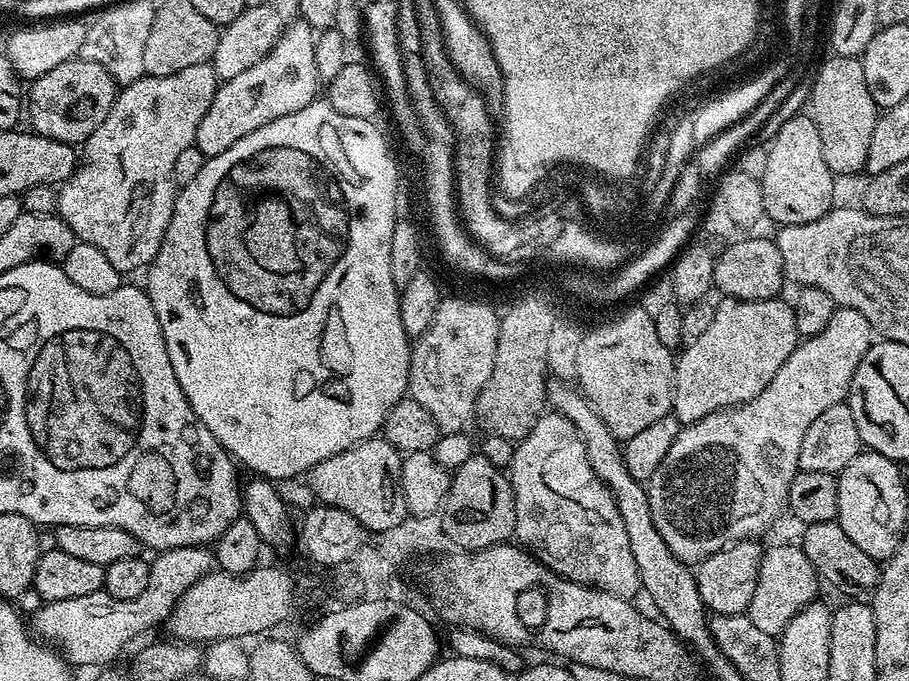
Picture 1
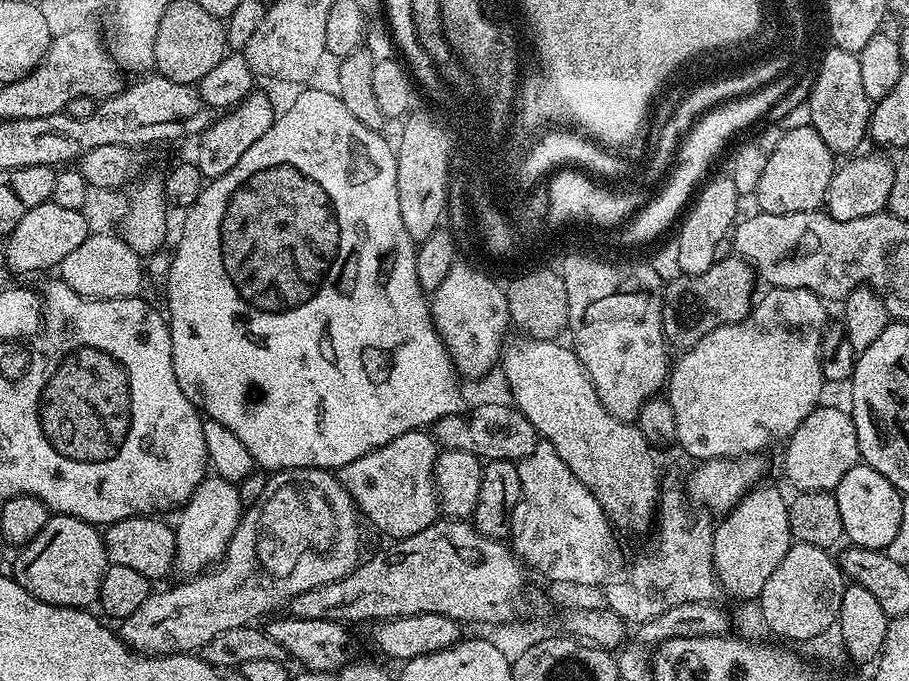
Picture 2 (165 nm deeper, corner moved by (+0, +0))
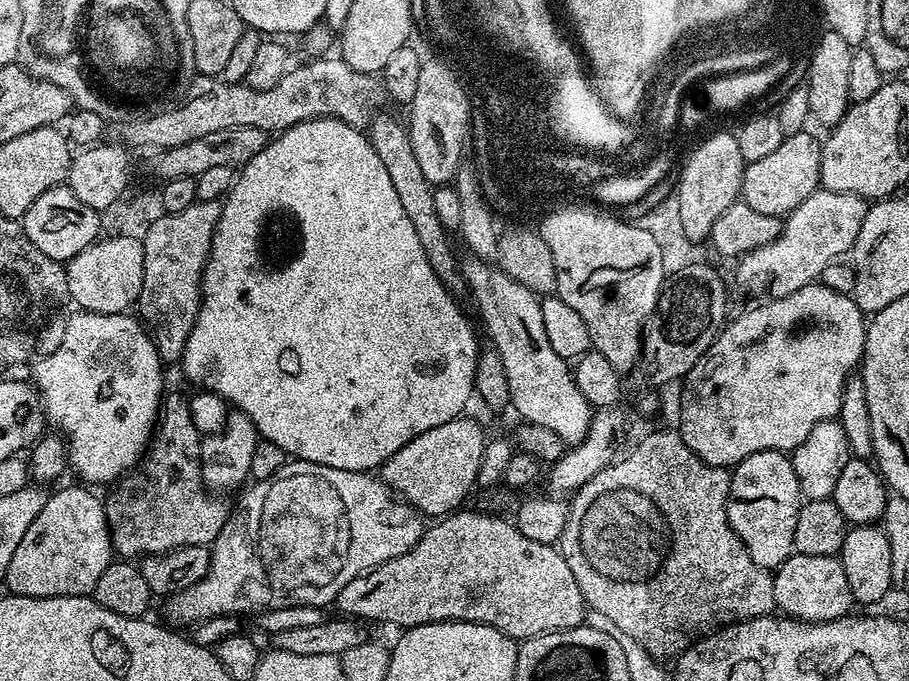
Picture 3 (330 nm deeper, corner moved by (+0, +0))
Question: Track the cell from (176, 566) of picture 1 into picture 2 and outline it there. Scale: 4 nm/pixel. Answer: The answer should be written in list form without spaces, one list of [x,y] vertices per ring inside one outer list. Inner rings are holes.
[[[205,475],[204,481],[194,490],[194,494],[188,499],[187,504],[179,509],[180,521],[175,521],[176,529],[176,563],[175,571],[181,572],[181,577],[191,578],[199,576],[201,572],[213,567],[223,557],[225,550],[228,549],[230,538],[234,530],[240,524],[240,517],[245,511],[245,504],[240,501],[240,490],[237,485],[229,480],[224,480],[218,475]]]

